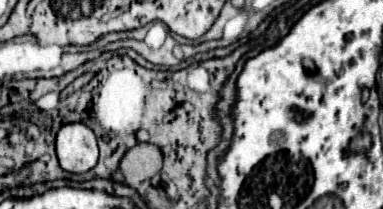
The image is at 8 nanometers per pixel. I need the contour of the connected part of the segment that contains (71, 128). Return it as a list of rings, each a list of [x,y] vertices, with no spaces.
[[[66,124],[56,136],[56,156],[62,170],[84,174],[92,170],[99,159],[99,147],[94,132],[82,124]]]

